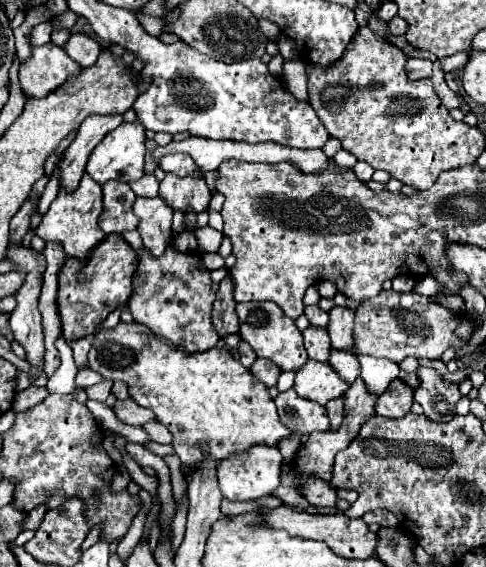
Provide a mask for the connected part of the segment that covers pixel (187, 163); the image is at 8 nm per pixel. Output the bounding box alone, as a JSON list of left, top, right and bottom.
[157,152,199,178]

